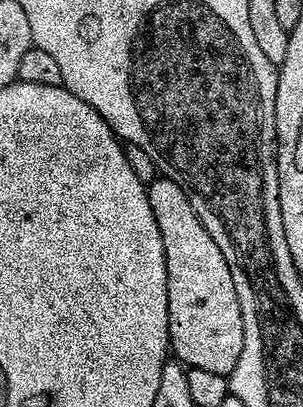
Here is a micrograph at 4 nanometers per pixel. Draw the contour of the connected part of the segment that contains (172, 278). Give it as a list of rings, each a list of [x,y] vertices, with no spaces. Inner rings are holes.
[[[157,177],[147,184],[150,210],[154,213],[154,222],[158,224],[158,233],[162,233],[162,249],[166,253],[166,285],[168,286],[168,342],[170,351],[185,368],[207,369],[209,373],[231,376],[238,357],[242,354],[242,309],[238,305],[238,293],[234,293],[234,277],[230,277],[230,265],[222,257],[214,237],[206,233],[206,225],[194,213],[190,197],[174,181]]]

